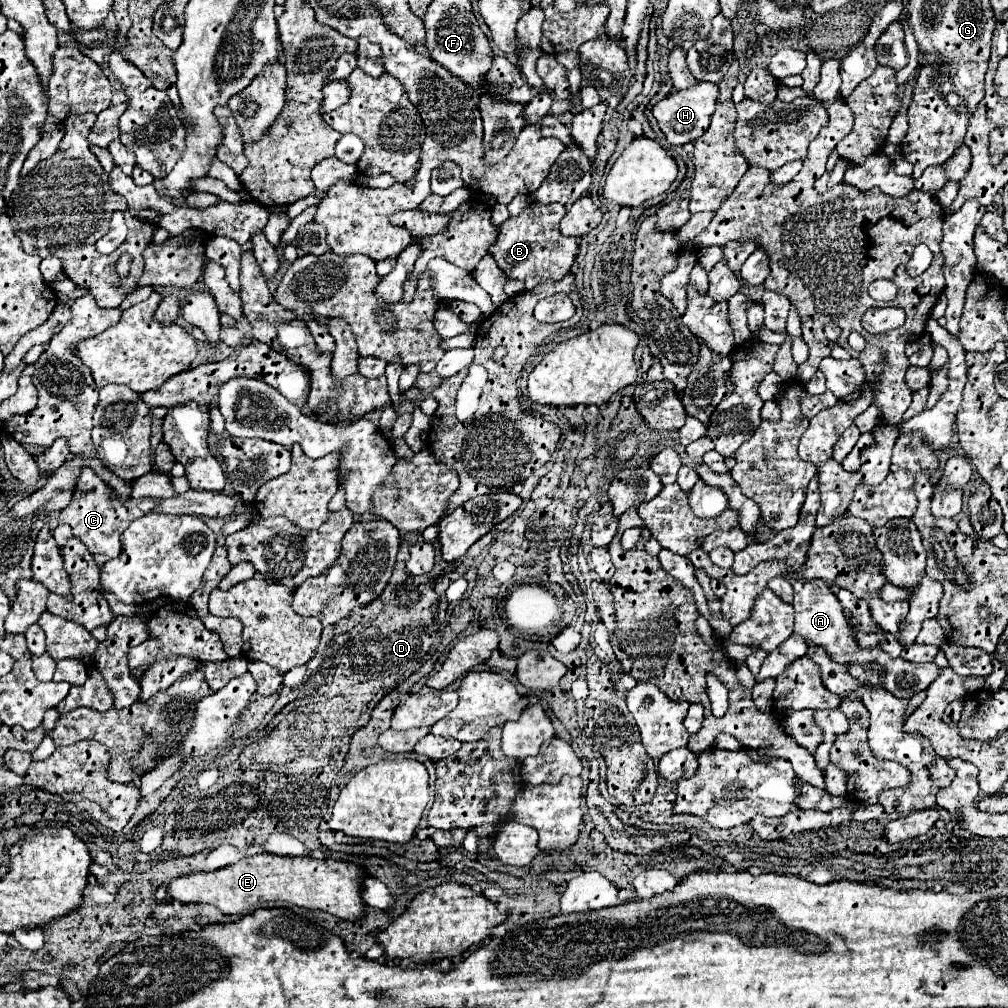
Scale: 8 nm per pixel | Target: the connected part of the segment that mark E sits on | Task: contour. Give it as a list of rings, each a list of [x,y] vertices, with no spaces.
[[[256,854],[238,860],[214,872],[196,872],[174,878],[166,886],[170,900],[182,904],[212,904],[224,914],[244,914],[254,910],[260,902],[288,902],[306,910],[324,910],[342,920],[356,920],[364,914],[364,900],[360,898],[360,876],[364,872],[350,862],[318,860],[312,856],[292,858],[278,854]]]

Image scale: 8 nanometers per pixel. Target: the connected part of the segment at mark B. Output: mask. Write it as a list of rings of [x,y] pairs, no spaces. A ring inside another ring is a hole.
[[[530,202],[518,218],[510,218],[502,224],[498,240],[488,248],[500,270],[508,278],[524,282],[524,290],[532,290],[546,280],[558,282],[570,272],[578,254],[578,240],[560,232],[558,224],[564,214],[566,208],[562,204]]]

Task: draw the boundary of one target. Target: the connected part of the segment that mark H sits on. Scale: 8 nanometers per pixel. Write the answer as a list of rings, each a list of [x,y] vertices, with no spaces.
[[[698,82],[694,84],[694,88],[684,88],[678,90],[666,98],[662,98],[660,102],[656,102],[652,106],[652,114],[660,126],[660,130],[664,132],[668,144],[672,146],[682,146],[688,142],[694,142],[696,138],[700,138],[708,124],[710,124],[710,114],[714,112],[714,104],[716,104],[716,96],[718,96],[718,86],[712,82]]]

